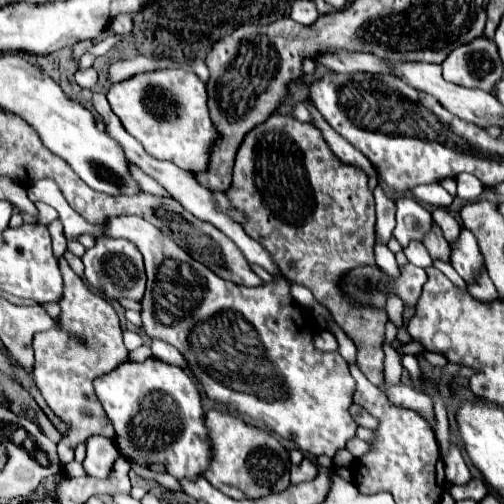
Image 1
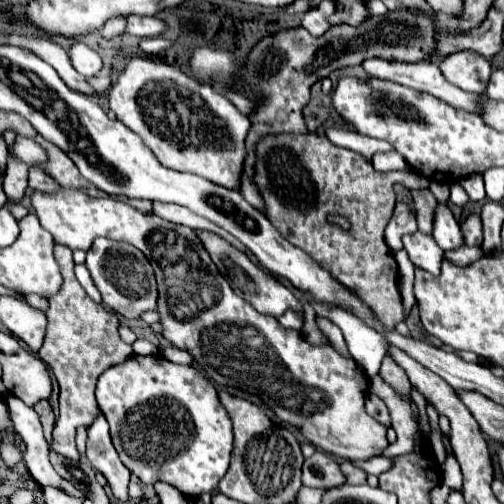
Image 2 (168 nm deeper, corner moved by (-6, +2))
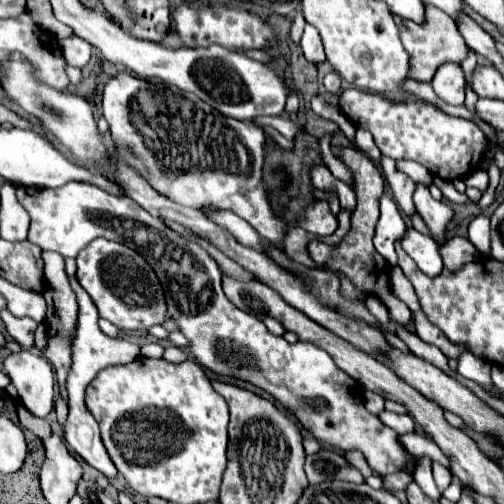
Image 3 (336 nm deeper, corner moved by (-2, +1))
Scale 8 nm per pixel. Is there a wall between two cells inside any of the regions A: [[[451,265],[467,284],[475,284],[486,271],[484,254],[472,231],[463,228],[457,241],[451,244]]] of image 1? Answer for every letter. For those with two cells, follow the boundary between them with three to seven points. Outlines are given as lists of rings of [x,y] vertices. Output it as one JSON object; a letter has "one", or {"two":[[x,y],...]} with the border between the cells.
{"A":"one"}

